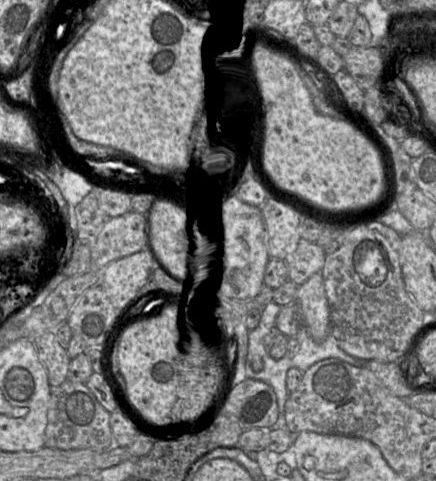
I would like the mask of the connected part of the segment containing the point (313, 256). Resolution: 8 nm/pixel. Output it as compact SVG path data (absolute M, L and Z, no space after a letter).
M301 240L296 250L284 260L289 280L301 286L315 273L321 272L326 254L316 243Z

